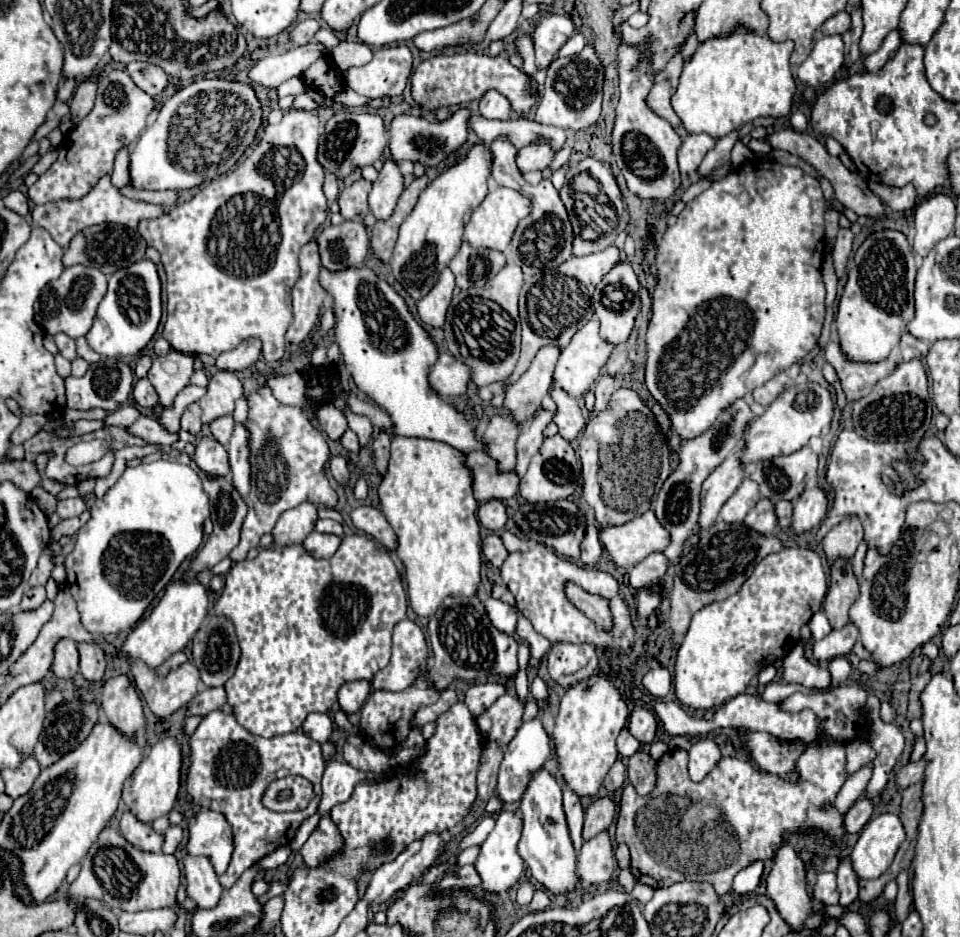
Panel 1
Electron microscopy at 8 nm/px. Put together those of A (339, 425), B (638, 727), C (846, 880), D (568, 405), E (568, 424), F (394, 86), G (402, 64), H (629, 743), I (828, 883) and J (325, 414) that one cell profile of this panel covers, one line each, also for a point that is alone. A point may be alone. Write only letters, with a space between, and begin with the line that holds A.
A J
B
C
D E
F G
H
I

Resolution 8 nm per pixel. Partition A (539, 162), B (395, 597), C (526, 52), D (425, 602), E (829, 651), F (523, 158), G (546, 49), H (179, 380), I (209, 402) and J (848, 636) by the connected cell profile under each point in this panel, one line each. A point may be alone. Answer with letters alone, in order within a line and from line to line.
A F
B
C
D
E J
G
H
I

